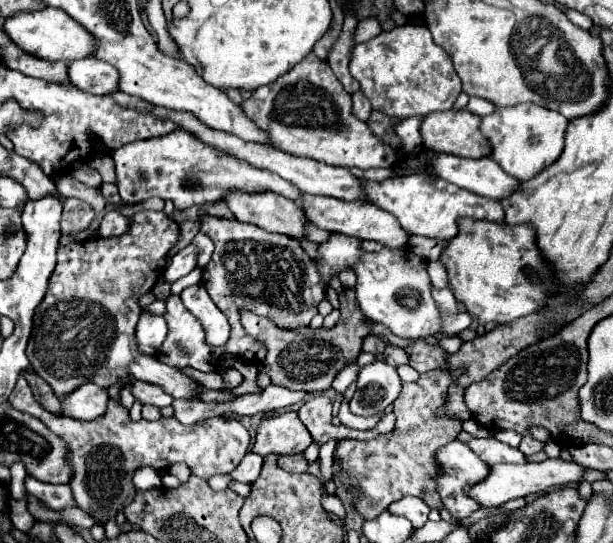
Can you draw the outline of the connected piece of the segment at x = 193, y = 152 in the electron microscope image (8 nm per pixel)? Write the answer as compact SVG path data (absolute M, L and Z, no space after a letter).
M178 129L164 137L154 137L138 143L128 143L126 147L120 147L112 153L116 175L118 175L118 189L124 203L142 203L148 197L160 197L164 201L172 201L178 211L184 211L192 205L214 205L218 201L224 201L224 197L230 191L242 191L242 193L264 193L272 191L278 193L290 201L300 201L302 191L284 181L280 175L264 169L256 169L248 165L246 161L226 155L224 151L214 149L212 145L202 143L198 137L194 137L190 131Z

